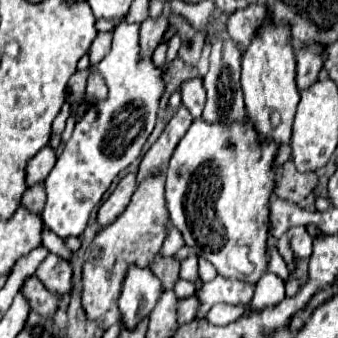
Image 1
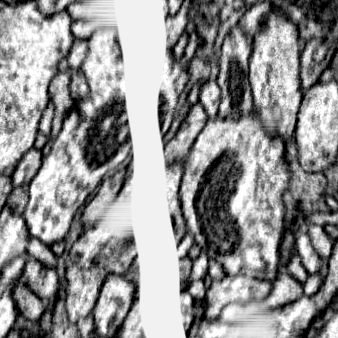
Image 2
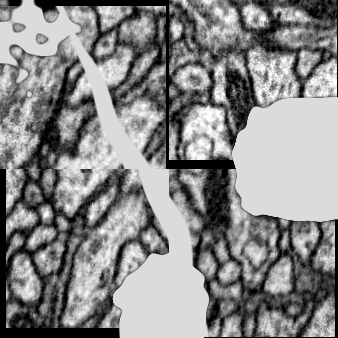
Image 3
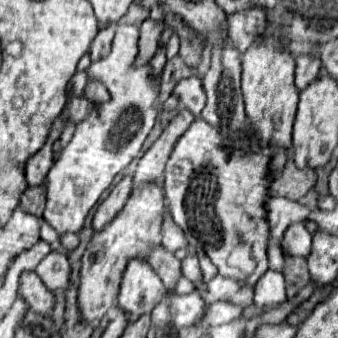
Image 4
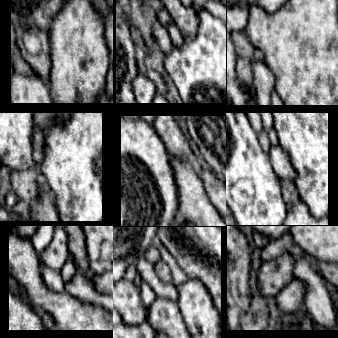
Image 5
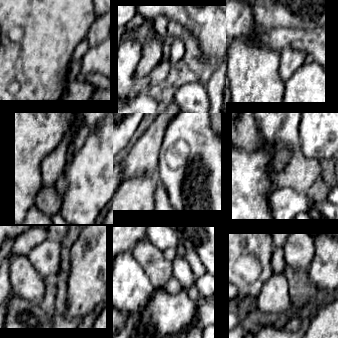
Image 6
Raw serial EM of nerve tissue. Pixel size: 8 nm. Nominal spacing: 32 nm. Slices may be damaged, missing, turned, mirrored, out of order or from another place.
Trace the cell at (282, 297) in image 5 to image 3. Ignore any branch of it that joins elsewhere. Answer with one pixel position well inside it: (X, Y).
(26, 288)

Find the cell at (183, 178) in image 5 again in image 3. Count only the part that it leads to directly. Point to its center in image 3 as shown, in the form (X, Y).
(95, 265)

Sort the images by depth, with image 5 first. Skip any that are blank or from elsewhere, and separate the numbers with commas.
5, 2, 1, 4, 6, 3

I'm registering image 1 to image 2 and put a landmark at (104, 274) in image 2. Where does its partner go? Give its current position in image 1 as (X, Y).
(127, 271)

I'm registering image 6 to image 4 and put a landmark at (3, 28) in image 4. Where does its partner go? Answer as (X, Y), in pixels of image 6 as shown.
(0, 15)

